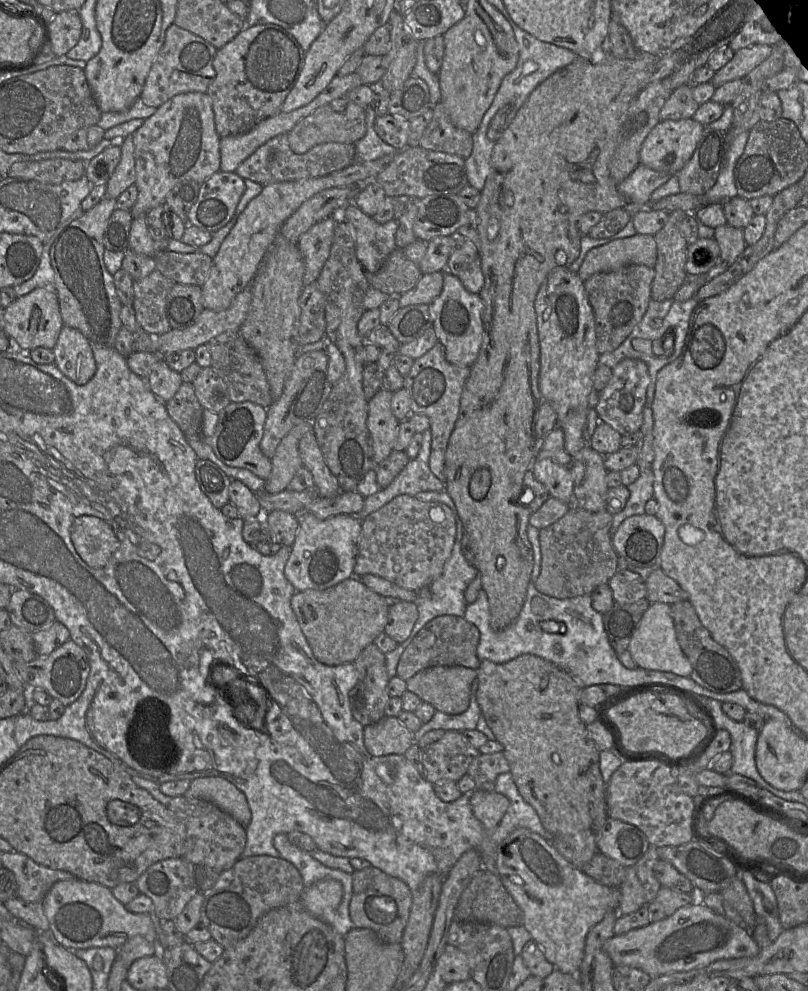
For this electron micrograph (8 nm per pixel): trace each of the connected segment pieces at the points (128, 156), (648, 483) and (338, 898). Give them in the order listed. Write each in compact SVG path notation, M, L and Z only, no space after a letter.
M133 136L123 138L118 145L121 149L121 159L113 175L105 185L107 196L115 200L128 187L135 185L136 182Z
M646 470L628 486L630 497L625 508L613 515L612 536L625 519L634 515L645 514L645 504L648 500L654 498L653 482L654 474L652 470Z
M323 879L308 887L302 896L304 908L313 916L338 908L343 898L343 887L334 879Z

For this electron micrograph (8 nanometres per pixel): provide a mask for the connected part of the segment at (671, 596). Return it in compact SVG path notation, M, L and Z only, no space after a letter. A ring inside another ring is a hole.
M661 568L653 570L645 580L647 600L651 603L661 602L672 605L679 601L688 600L687 593Z

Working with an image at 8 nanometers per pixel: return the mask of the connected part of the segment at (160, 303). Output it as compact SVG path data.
M155 270L145 278L134 280L133 310L139 328L152 335L172 330L166 314L166 302L173 280Z

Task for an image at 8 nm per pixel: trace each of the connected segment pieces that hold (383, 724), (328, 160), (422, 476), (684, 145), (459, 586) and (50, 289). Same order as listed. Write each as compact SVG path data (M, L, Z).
M385 716L379 722L364 727L364 745L373 756L404 755L414 744L414 733L397 717Z
M281 134L260 146L237 167L235 173L243 179L249 179L261 185L317 178L353 163L355 151L354 144L329 142L318 144L304 154L297 154L290 147L288 134Z
M430 430L422 433L421 449L415 459L410 459L407 466L386 488L365 498L365 504L357 517L363 520L369 514L377 511L396 496L406 494L416 496L424 491L444 491L445 484L430 470L432 434Z
M693 118L660 121L642 143L640 163L676 176L692 157L704 128Z
M456 515L457 520L457 535L456 542L450 558L446 561L442 573L430 583L426 592L423 589L418 591L416 606L419 612L418 619L413 627L409 638L414 638L416 634L424 627L431 619L442 615L455 615L464 617L468 603L465 600L465 591L470 582L478 575L478 569L469 563L460 548L460 540L463 537L463 524L460 518Z
M54 285L36 288L28 294L16 298L7 308L1 310L1 316L1 327L12 345L17 345L25 352L38 347L52 350L64 326Z

